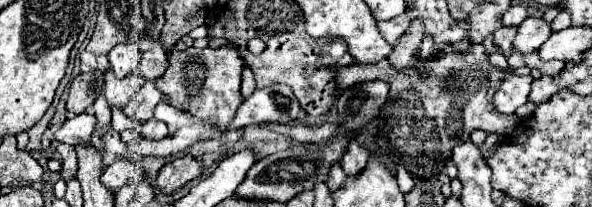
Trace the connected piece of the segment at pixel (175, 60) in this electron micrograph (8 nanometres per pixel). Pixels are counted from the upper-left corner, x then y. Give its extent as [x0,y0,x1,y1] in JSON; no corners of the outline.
[156,44,242,128]

